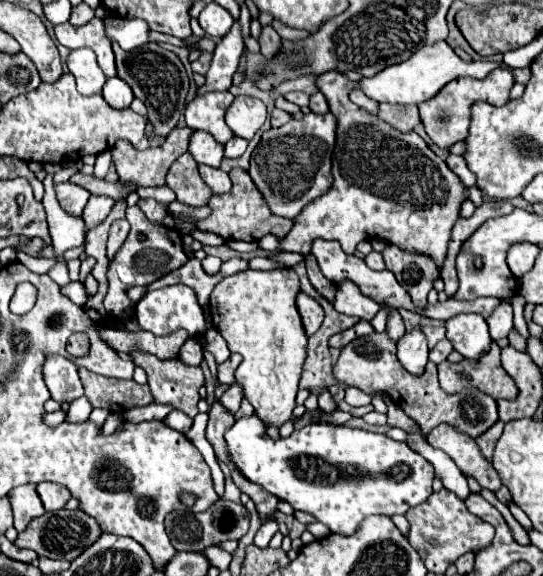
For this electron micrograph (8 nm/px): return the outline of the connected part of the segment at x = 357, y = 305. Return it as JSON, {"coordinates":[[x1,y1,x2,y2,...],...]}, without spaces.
{"coordinates":[[346,282,346,284,342,284,342,288,338,288,338,292,336,292,334,308,336,308,340,314,356,316,356,318,360,318,360,320,370,322,370,320,378,314,380,304,376,304,374,300,362,296,362,294,358,292,358,288,354,288,354,284]]}

